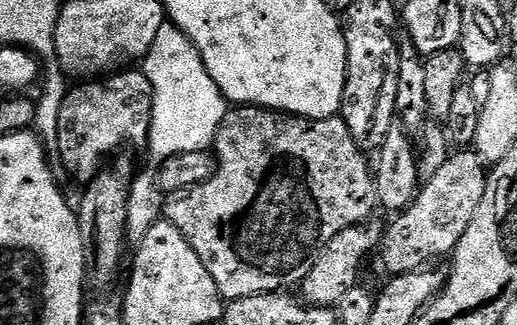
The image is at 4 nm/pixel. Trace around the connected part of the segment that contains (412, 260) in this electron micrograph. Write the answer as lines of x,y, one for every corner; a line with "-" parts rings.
462,149
449,154
444,165
427,178
412,204
395,218
397,220
390,227
388,225
383,230
378,255
381,255
385,267
390,271
389,274
395,276
423,270
428,264
441,260
438,258
453,254
455,248
458,247
460,237
472,223
477,206
483,200
487,178
487,170
473,150

